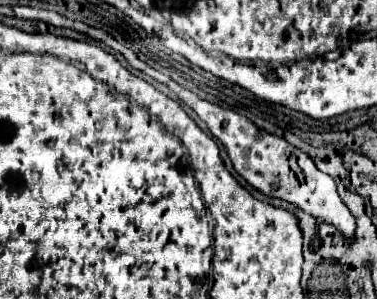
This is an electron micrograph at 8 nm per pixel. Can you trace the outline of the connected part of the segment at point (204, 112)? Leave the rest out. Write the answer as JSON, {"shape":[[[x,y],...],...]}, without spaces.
{"shape":[[[118,49],[126,61],[134,67],[134,69],[140,69],[144,71],[146,75],[150,75],[152,79],[160,81],[160,83],[166,83],[176,95],[178,99],[188,105],[190,109],[196,111],[196,115],[208,125],[210,133],[228,149],[228,157],[234,165],[234,169],[254,187],[258,189],[260,193],[264,193],[266,197],[274,197],[274,199],[282,199],[282,201],[288,201],[288,203],[294,203],[298,205],[300,209],[304,209],[306,213],[314,215],[316,219],[326,219],[328,223],[332,223],[334,227],[338,227],[348,239],[352,239],[354,235],[354,229],[356,229],[356,219],[352,217],[352,213],[346,209],[346,205],[342,205],[342,199],[338,197],[338,191],[336,191],[336,185],[334,185],[334,179],[326,173],[322,173],[314,161],[306,155],[306,153],[300,153],[300,157],[296,155],[296,163],[300,167],[300,173],[296,173],[292,167],[290,167],[290,157],[294,155],[296,147],[292,147],[286,139],[278,137],[278,135],[272,135],[268,131],[262,131],[258,129],[252,121],[248,121],[246,117],[230,111],[230,109],[222,109],[218,105],[212,105],[200,97],[196,97],[192,91],[184,89],[182,85],[178,85],[176,81],[172,81],[168,75],[148,67],[146,63],[140,60],[130,49]]]}

